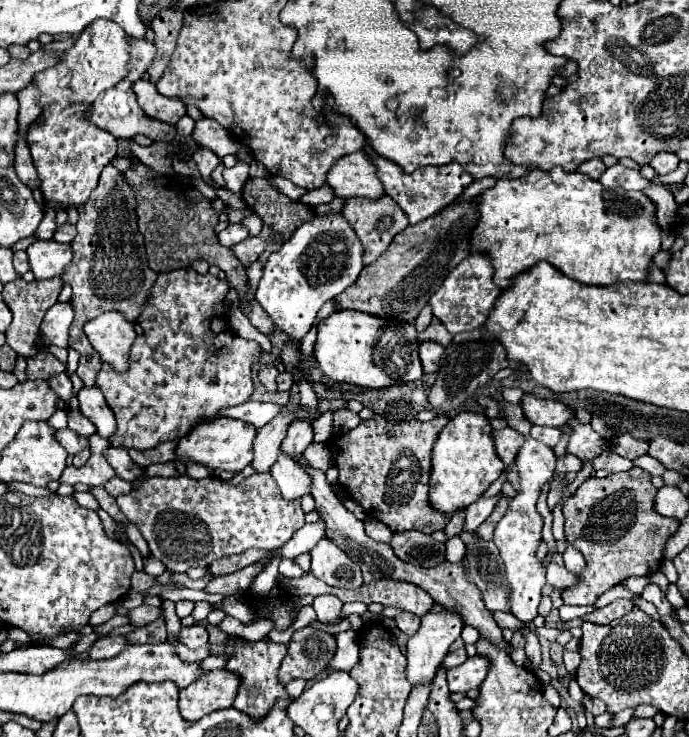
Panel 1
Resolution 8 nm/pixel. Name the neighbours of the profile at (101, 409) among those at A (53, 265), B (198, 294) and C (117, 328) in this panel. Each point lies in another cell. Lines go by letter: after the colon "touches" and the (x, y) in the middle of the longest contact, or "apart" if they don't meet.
A: apart
B: touches (109, 409)
C: apart

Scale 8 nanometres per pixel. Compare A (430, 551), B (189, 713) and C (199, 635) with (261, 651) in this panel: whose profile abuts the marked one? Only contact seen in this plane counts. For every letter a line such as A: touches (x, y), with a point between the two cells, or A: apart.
A: apart
B: touches (238, 683)
C: apart

